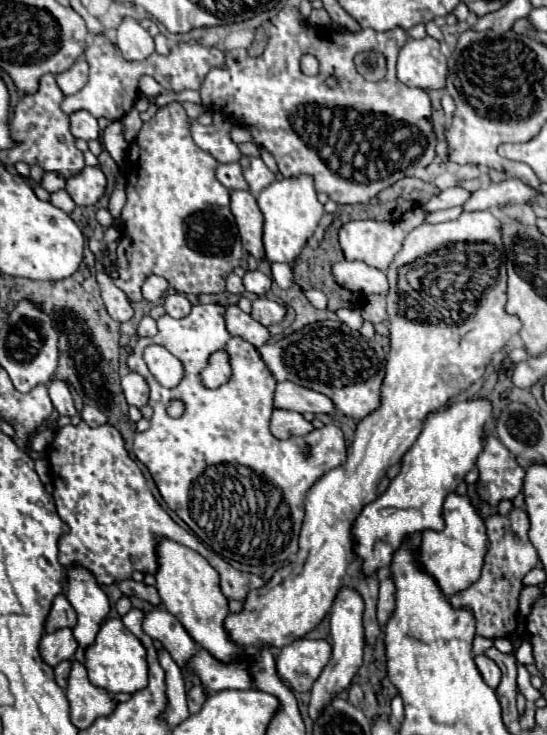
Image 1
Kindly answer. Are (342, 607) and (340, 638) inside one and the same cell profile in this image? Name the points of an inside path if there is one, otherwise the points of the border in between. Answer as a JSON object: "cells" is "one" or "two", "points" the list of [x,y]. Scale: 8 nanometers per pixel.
{"cells":"one","points":[[341,623]]}

